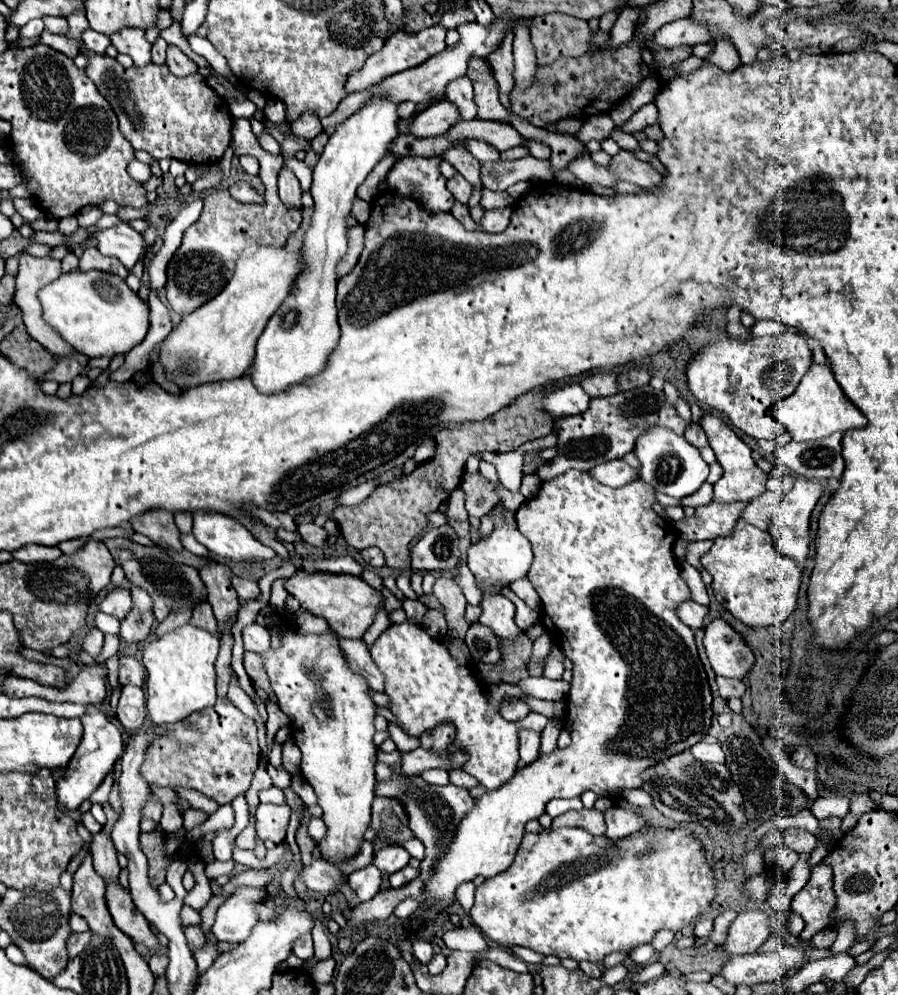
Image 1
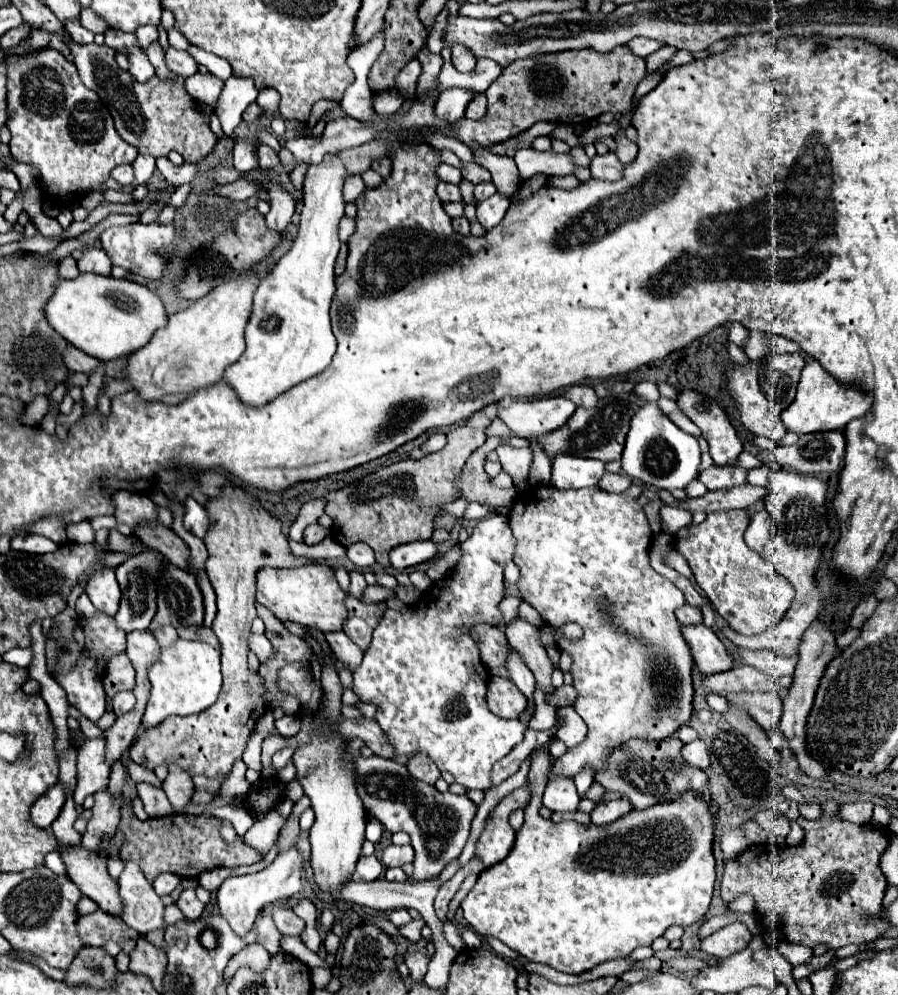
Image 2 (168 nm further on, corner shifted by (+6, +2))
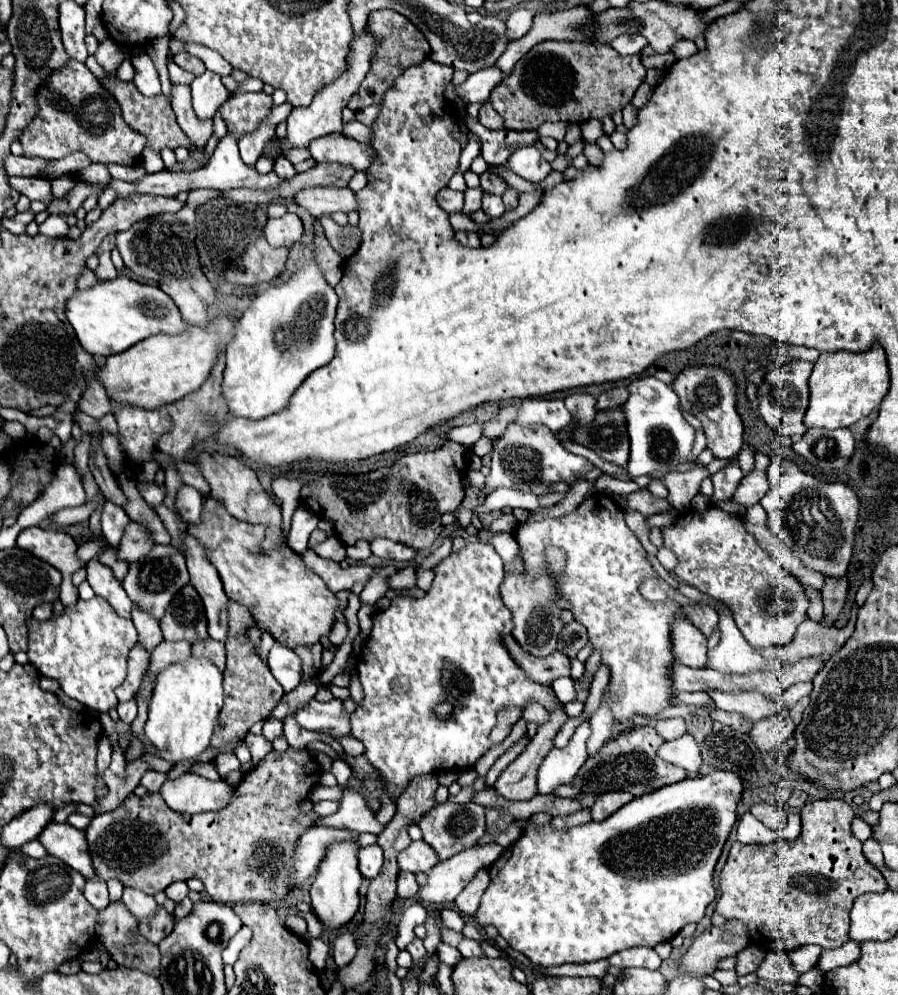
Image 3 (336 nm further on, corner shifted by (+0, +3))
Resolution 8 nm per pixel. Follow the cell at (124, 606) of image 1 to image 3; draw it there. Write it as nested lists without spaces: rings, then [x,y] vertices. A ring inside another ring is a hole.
[[[90,560],[88,564],[88,584],[92,586],[92,590],[102,596],[118,616],[122,618],[130,618],[132,612],[132,602],[128,600],[122,584],[116,580],[116,576],[112,574],[112,570],[96,560]]]

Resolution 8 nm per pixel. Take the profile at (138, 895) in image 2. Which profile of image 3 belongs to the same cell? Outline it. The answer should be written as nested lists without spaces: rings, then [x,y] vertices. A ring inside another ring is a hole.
[[[132,886],[124,888],[122,902],[126,904],[126,908],[130,910],[130,914],[132,914],[138,922],[156,916],[156,912],[158,912],[158,908],[160,908],[158,902],[156,902],[150,894],[146,894],[146,892],[138,890],[138,888],[132,888]]]

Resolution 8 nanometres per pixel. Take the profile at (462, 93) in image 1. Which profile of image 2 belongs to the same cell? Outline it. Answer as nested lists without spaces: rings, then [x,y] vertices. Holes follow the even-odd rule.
[[[478,93],[478,95],[470,101],[470,105],[468,105],[468,109],[466,109],[466,117],[478,121],[478,119],[482,119],[484,115],[486,115],[486,95],[484,95],[484,93]]]

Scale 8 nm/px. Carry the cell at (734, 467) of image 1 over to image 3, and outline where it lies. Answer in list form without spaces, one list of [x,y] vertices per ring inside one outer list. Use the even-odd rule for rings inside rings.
[[[700,366],[700,368],[688,368],[676,376],[672,382],[674,392],[680,398],[680,408],[694,414],[706,432],[708,448],[716,458],[734,458],[740,454],[744,446],[744,426],[736,412],[736,398],[734,398],[734,382],[730,376],[718,368],[712,366]]]

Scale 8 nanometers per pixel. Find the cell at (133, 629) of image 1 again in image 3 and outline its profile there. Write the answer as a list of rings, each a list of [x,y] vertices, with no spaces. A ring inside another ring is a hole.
[[[154,544],[154,548],[148,552],[148,556],[144,556],[138,562],[132,562],[128,568],[128,574],[122,582],[128,598],[140,610],[152,614],[156,620],[160,620],[164,616],[166,606],[170,604],[174,592],[180,590],[184,584],[188,584],[188,570],[186,570],[182,552],[178,552],[172,546],[162,546],[162,544]]]

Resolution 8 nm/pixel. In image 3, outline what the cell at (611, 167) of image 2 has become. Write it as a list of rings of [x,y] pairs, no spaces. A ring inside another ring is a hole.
[[[586,144],[586,146],[584,146],[584,154],[588,156],[588,162],[590,162],[592,166],[596,166],[596,168],[602,166],[602,162],[604,162],[604,152],[602,152],[596,144]]]

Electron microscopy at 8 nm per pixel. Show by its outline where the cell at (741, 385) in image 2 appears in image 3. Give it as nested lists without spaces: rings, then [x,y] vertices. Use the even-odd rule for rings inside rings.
[[[792,360],[790,364],[778,368],[778,374],[774,374],[774,376],[772,376],[772,372],[766,374],[764,382],[758,386],[756,410],[758,410],[760,418],[774,432],[778,432],[782,436],[794,436],[794,434],[802,436],[806,432],[802,418],[808,408],[808,376],[812,372],[812,366],[814,364],[806,362],[806,360]]]

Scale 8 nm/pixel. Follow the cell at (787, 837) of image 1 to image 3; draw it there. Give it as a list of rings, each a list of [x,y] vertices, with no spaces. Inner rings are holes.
[[[760,802],[760,804],[754,804],[750,808],[750,812],[768,828],[772,830],[782,830],[786,826],[786,820],[788,820],[788,814],[778,806],[778,804],[766,804],[766,802]]]

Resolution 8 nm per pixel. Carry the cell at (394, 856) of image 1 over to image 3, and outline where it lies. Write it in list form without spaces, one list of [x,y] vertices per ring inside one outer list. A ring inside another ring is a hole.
[[[412,842],[408,848],[404,848],[398,854],[398,866],[400,870],[408,870],[408,872],[426,872],[426,868],[432,868],[434,864],[438,864],[436,860],[436,852],[432,852],[432,848],[426,842]]]

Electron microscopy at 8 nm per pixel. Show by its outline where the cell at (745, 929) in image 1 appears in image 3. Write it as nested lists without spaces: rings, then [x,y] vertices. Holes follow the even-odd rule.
[[[728,920],[724,926],[706,928],[682,958],[682,970],[692,976],[706,976],[716,970],[720,958],[736,956],[750,944],[748,926]]]

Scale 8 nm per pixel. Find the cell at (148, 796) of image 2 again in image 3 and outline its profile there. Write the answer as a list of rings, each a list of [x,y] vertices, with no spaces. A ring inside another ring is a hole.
[[[150,770],[150,772],[146,772],[146,774],[142,776],[140,784],[142,784],[150,794],[158,794],[160,788],[162,788],[162,784],[164,784],[164,780],[166,780],[166,774],[160,774],[160,772]]]

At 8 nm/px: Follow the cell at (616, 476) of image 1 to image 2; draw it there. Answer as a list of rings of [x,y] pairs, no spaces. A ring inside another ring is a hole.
[[[560,453],[552,459],[552,487],[556,489],[594,487],[602,475],[604,463],[598,459],[582,459]]]

